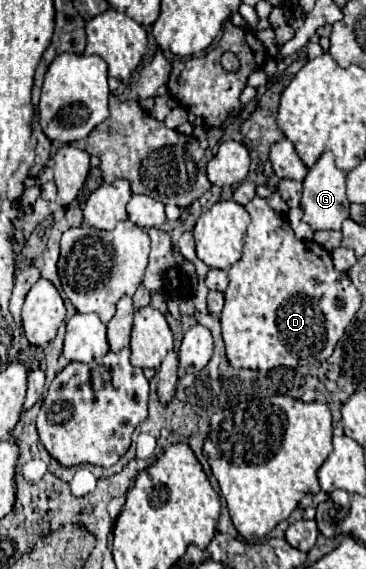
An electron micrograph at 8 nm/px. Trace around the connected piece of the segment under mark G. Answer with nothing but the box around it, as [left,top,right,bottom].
[300,151,350,229]

